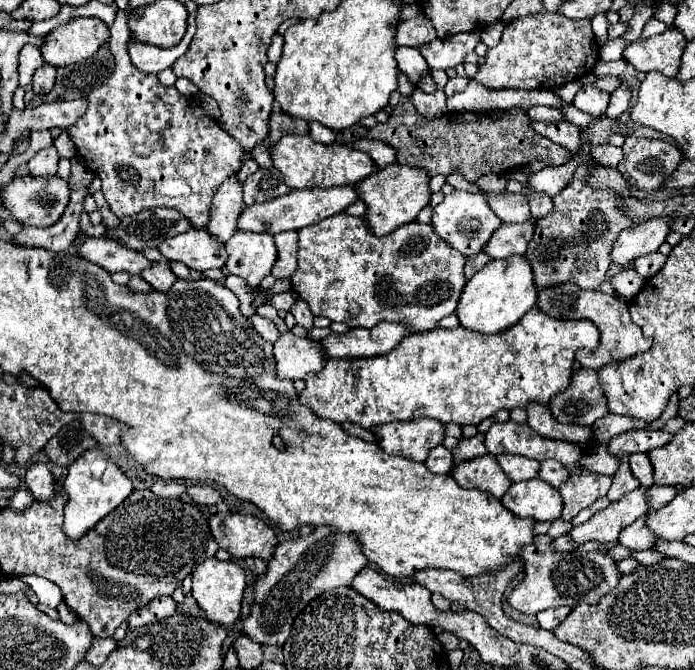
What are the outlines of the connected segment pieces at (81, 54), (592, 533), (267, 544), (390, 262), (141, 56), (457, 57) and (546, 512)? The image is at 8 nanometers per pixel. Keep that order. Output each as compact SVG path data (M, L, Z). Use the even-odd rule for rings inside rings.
M78 17L46 37L42 57L54 67L72 65L92 57L108 39L110 31L104 21Z
M638 487L636 491L624 495L624 499L610 503L606 509L592 515L586 523L572 527L572 531L568 531L568 537L576 545L586 541L616 543L622 529L626 529L638 517L644 517L650 511L646 491L646 487Z
M218 511L208 519L216 543L236 559L270 559L276 549L276 533L254 515Z
M340 213L332 215L332 219L324 219L324 223L298 231L298 269L292 275L292 287L310 305L314 315L330 321L346 323L348 327L374 327L380 321L394 321L408 323L414 333L424 333L438 327L442 317L456 311L466 285L464 263L466 257L448 247L428 223L406 223L384 237L374 237L364 217Z
M190 13L188 15L188 29L186 29L186 35L184 39L176 45L176 47L170 47L170 49L162 49L162 47L150 47L148 43L140 43L140 41L128 41L128 53L130 53L130 59L132 63L144 71L144 73L160 73L162 69L168 69L172 67L172 63L182 57L192 41L196 33L196 23L194 23L194 15Z
M458 33L446 39L434 39L426 45L420 45L418 51L426 59L430 69L450 69L464 61L464 55L474 51L474 47L480 43L480 33Z
M542 479L512 483L500 501L516 517L530 517L534 521L556 521L562 513L560 491Z

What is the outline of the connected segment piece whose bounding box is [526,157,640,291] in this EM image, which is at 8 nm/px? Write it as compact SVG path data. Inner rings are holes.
M592 157L584 159L574 171L572 181L558 195L552 197L554 209L536 221L536 233L528 243L526 259L532 265L534 281L538 287L552 287L560 283L574 283L580 289L598 289L610 267L610 251L620 231L638 225L640 221L628 219L618 203L616 191L592 189L588 179L594 171Z

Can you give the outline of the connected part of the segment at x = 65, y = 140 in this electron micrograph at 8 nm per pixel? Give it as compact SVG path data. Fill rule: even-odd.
M62 131L58 139L54 139L54 145L56 145L56 149L58 149L60 157L66 157L66 159L72 159L72 155L76 155L76 149L74 149L74 143L70 141L70 137L68 137L68 133L66 133L66 131Z

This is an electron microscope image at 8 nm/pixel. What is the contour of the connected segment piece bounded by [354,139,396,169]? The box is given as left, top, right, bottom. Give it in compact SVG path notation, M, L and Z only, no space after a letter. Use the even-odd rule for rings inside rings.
M360 139L360 141L356 141L356 143L354 143L354 149L366 151L366 153L374 159L374 163L376 163L380 169L382 169L382 167L386 167L386 165L396 163L396 151L394 151L390 145L382 143L382 141L374 141L374 139Z

